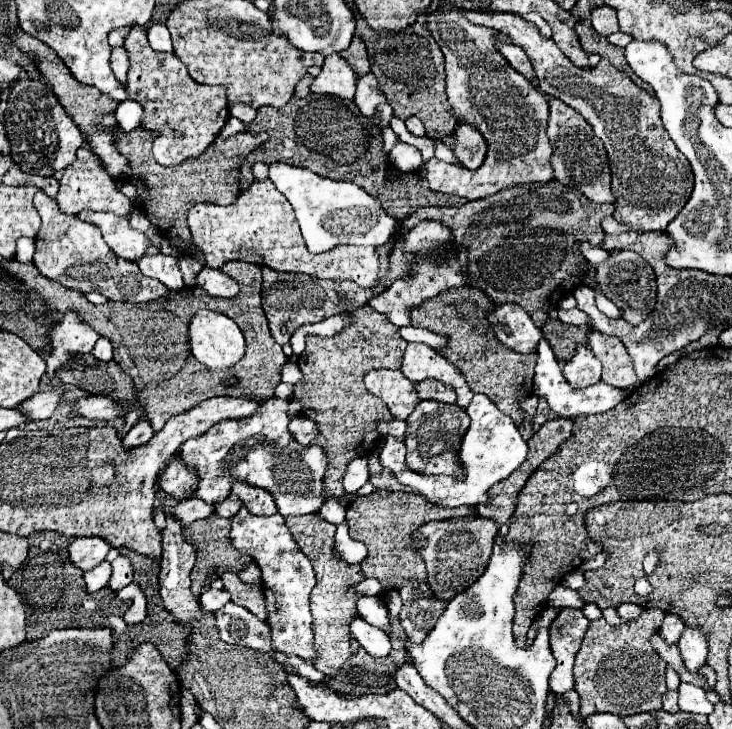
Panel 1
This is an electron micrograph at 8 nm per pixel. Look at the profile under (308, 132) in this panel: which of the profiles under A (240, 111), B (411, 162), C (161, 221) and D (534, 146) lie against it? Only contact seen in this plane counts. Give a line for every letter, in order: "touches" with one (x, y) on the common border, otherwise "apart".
A: touches (254, 118)
B: touches (397, 168)
C: touches (248, 154)
D: touches (443, 192)

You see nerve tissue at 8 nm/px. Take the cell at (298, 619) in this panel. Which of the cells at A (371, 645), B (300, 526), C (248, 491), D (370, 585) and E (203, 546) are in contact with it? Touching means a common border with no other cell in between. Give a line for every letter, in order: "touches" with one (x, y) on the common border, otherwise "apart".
A: apart
B: touches (311, 590)
C: touches (257, 514)
D: apart
E: touches (232, 543)

